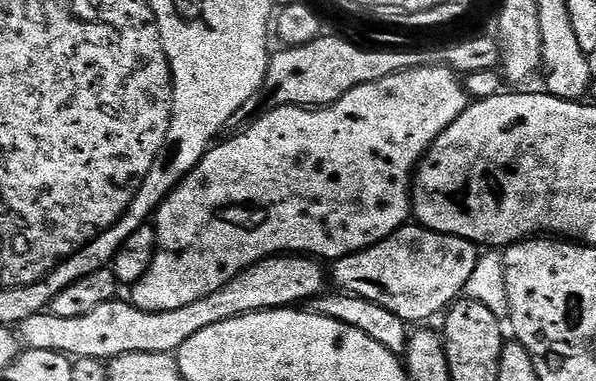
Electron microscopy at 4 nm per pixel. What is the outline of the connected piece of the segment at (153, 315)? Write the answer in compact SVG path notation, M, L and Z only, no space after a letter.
M270 255L232 277L228 285L220 285L216 293L208 293L208 297L184 305L184 309L145 311L125 298L115 297L84 313L84 317L56 317L53 313L24 317L16 325L16 334L25 350L44 349L47 353L68 355L73 360L109 361L128 353L174 355L188 337L200 333L200 329L208 329L208 325L220 325L220 321L253 311L275 311L277 307L294 307L317 299L328 287L328 273L323 267L323 260L312 255Z

